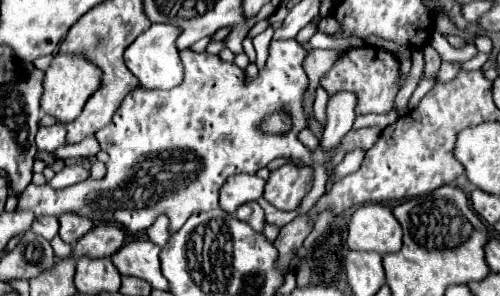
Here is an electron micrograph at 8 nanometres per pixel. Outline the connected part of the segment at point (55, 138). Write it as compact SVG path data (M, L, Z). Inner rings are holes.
M54 124L54 126L38 126L38 132L36 132L36 148L38 150L46 150L46 152L52 152L56 150L58 146L64 146L64 136L66 136L66 130L64 130L64 124Z

